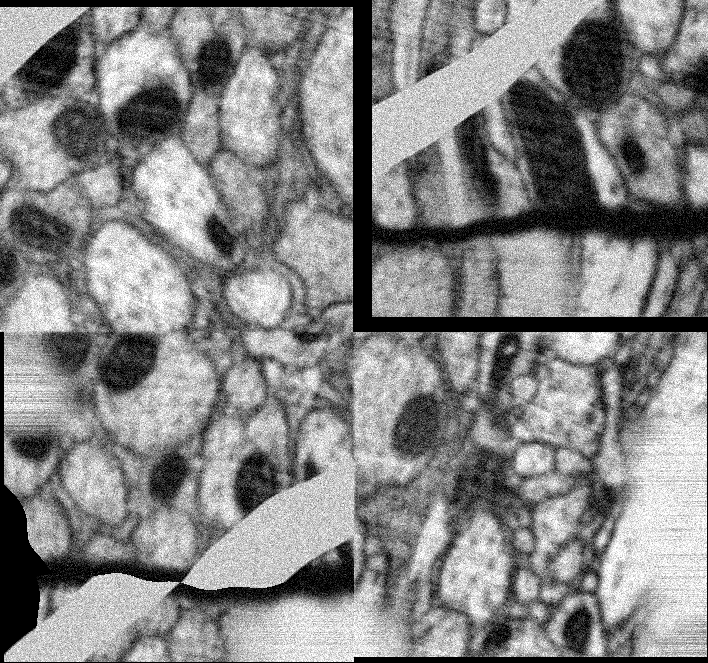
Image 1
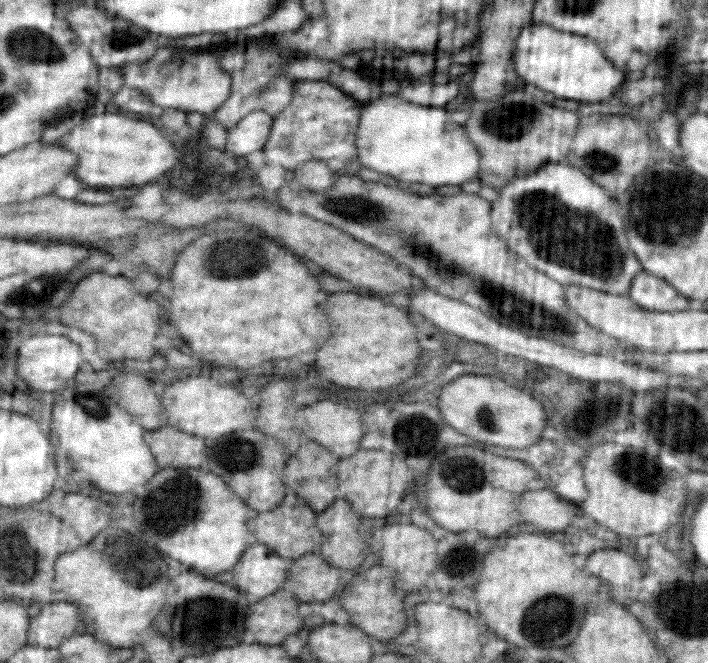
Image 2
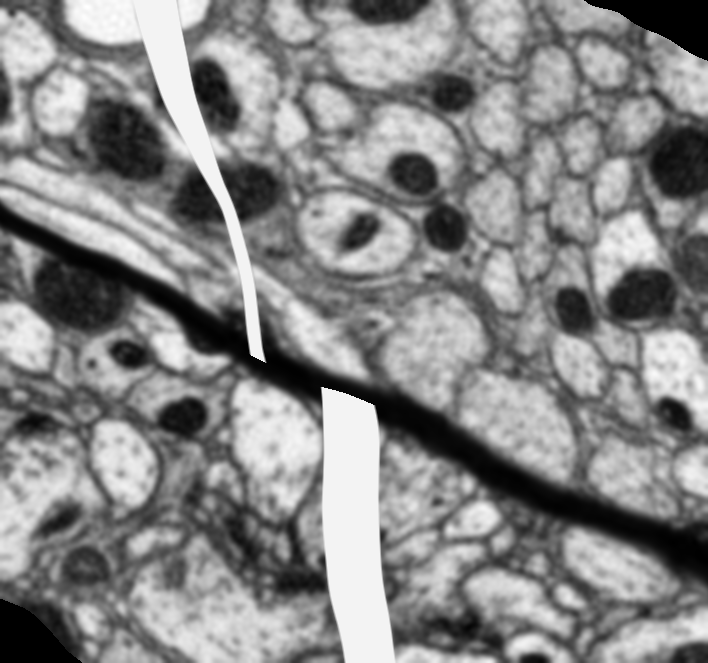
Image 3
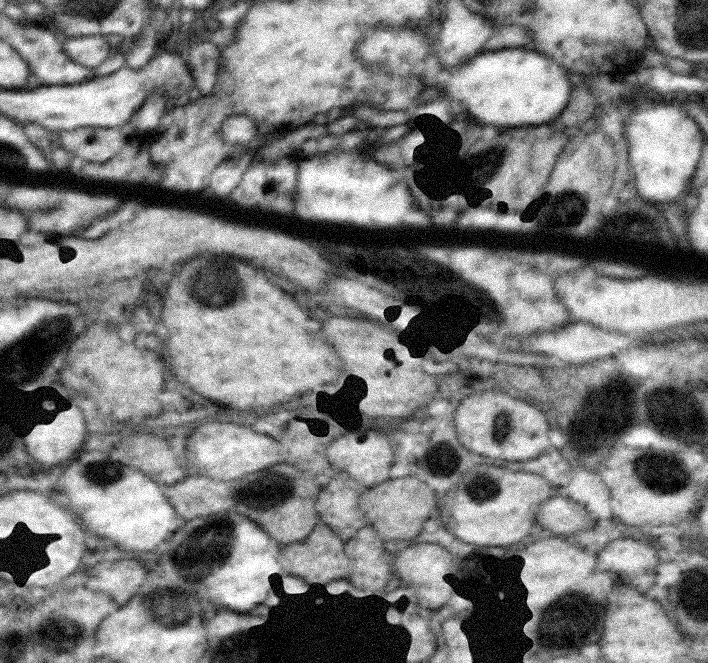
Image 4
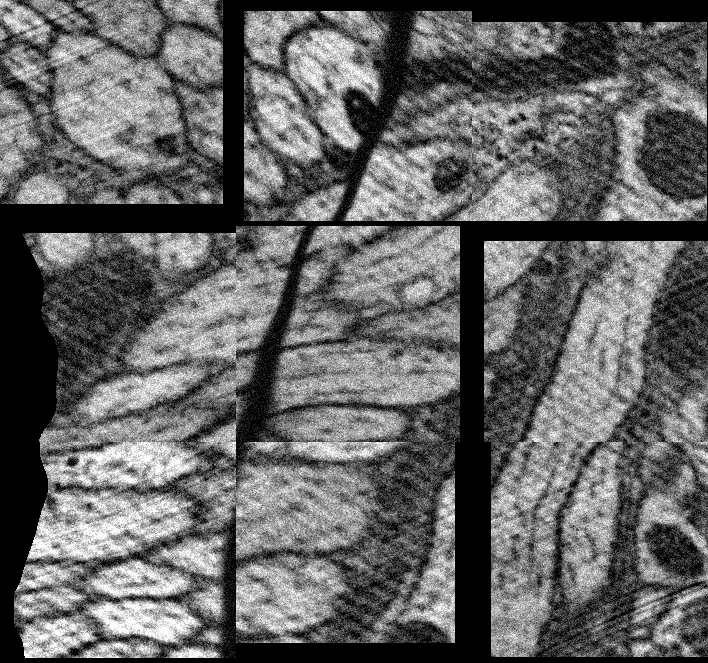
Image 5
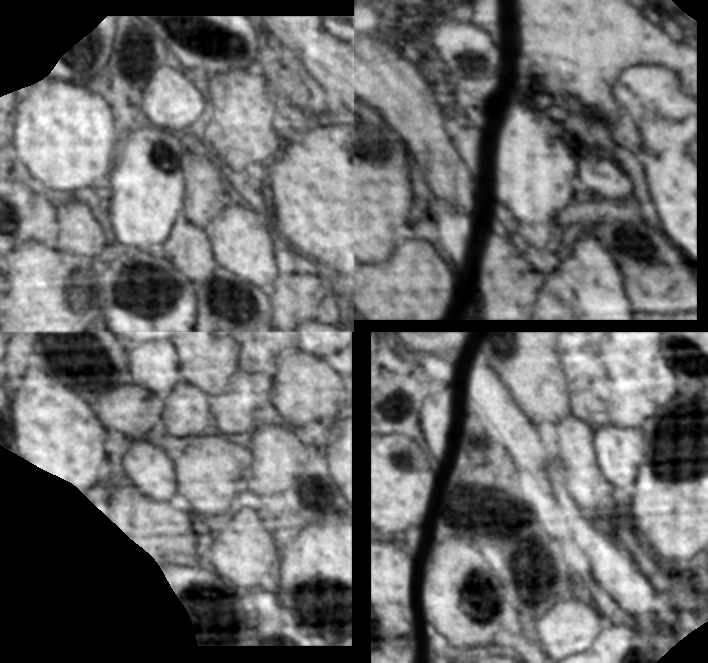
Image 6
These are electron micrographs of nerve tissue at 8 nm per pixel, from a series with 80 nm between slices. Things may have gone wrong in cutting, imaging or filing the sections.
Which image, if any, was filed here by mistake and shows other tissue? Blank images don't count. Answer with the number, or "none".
5

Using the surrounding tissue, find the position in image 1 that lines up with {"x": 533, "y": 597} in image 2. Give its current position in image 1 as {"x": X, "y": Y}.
{"x": 147, "y": 384}

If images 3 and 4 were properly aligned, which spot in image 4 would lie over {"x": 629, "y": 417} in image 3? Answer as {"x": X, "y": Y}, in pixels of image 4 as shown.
{"x": 142, "y": 439}

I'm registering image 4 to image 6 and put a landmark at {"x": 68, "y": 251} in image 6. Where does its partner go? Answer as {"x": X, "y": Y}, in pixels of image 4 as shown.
{"x": 130, "y": 600}

